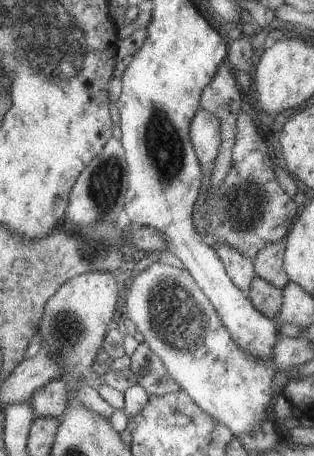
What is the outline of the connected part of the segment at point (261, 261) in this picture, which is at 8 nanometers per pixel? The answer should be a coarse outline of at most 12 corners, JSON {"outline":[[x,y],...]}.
{"outline":[[286,239],[268,242],[253,260],[257,276],[284,289]]}

